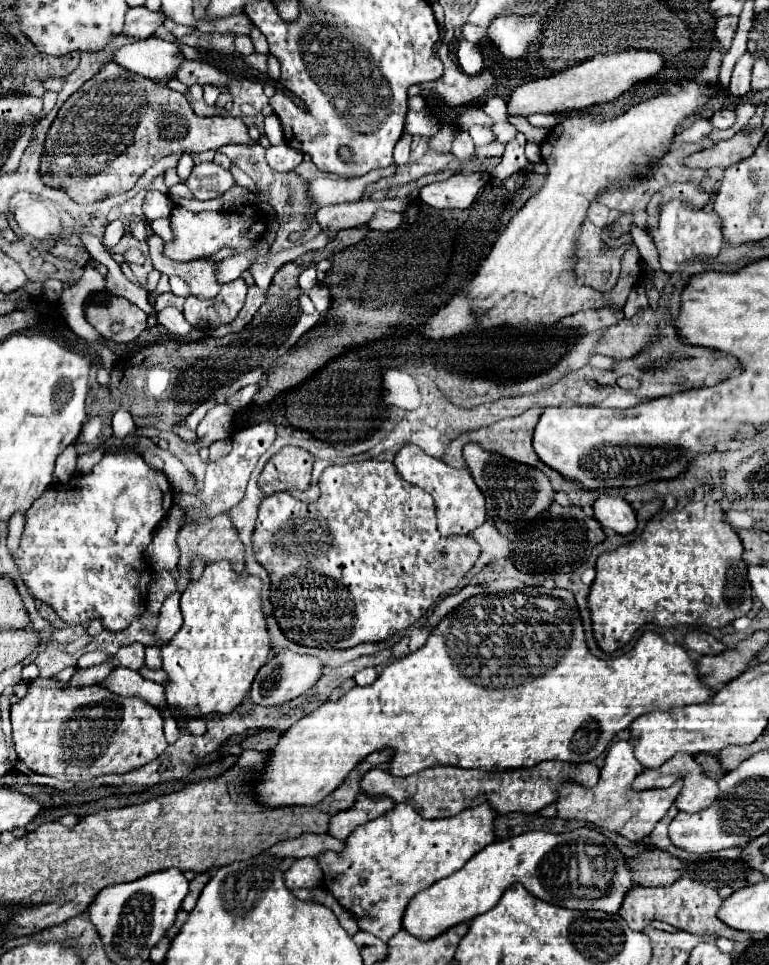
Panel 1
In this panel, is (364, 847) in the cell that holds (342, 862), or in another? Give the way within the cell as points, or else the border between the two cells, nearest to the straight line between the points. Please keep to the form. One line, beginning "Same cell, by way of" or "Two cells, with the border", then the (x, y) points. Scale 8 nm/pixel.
Same cell, by way of (351, 854)

